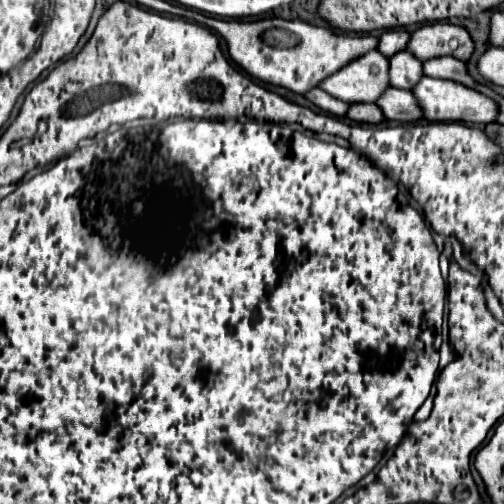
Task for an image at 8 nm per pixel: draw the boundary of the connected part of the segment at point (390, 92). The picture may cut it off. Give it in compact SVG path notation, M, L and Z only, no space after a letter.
M388 88L378 100L376 104L380 106L384 118L388 120L396 120L396 122L414 122L420 120L420 112L416 112L416 102L412 100L412 92L410 90L402 90L402 88Z

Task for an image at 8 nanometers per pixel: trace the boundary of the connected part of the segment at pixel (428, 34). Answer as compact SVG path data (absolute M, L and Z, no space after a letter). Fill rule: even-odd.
M434 22L434 24L424 24L416 28L410 34L410 42L406 50L412 52L418 60L428 60L436 56L456 56L460 60L468 60L474 50L474 44L462 26ZM452 38L458 40L456 50L452 50L448 44Z

